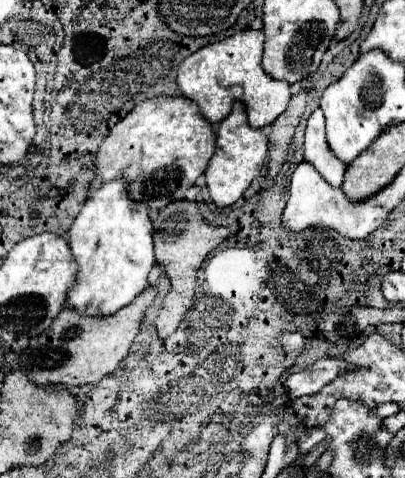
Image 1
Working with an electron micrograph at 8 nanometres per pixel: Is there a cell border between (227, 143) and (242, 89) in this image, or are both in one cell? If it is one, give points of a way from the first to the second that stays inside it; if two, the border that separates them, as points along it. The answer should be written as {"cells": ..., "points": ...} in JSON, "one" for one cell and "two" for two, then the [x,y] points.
{"cells":"two","points":[[216,126],[217,123],[220,123],[230,114],[232,106],[237,101],[240,101],[246,105],[250,126],[262,129]]}

